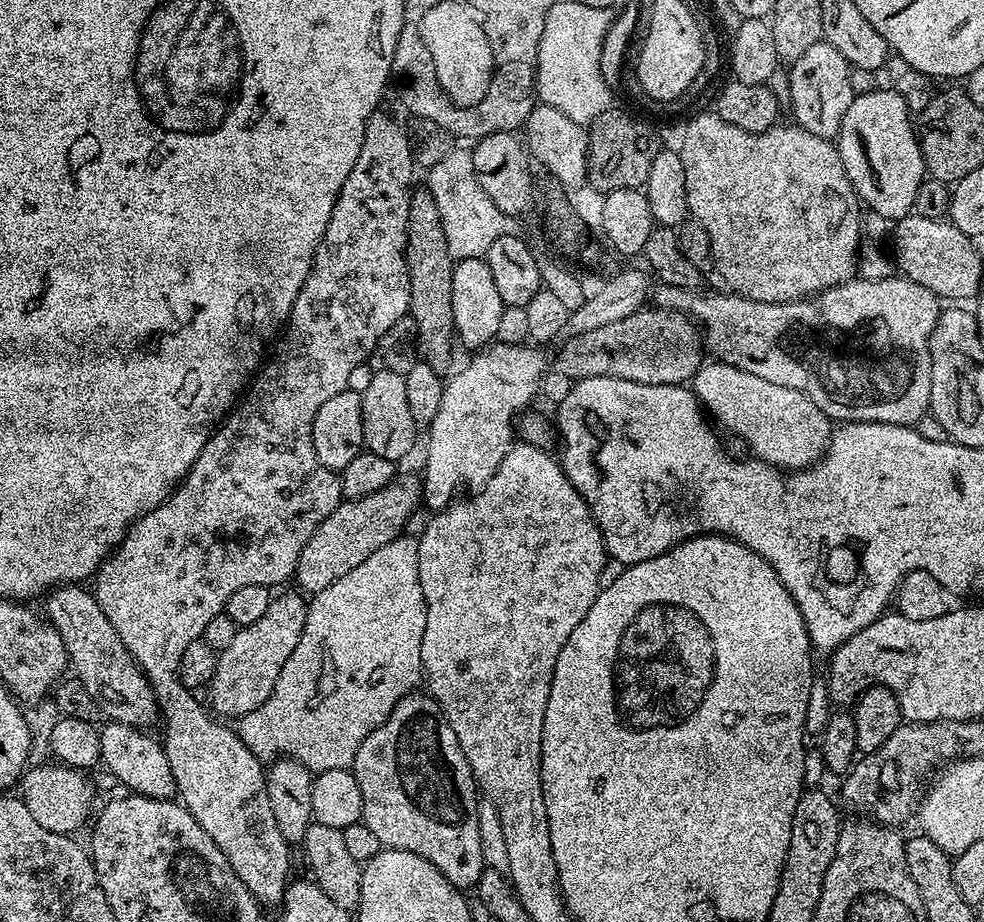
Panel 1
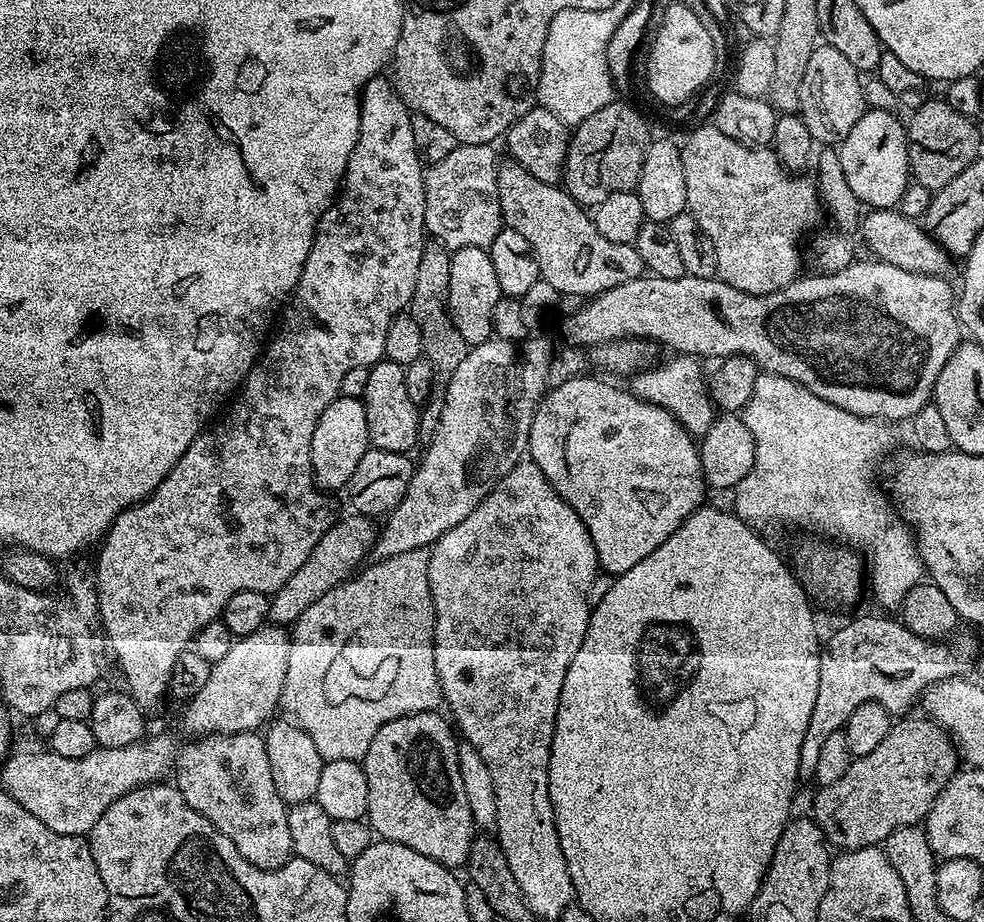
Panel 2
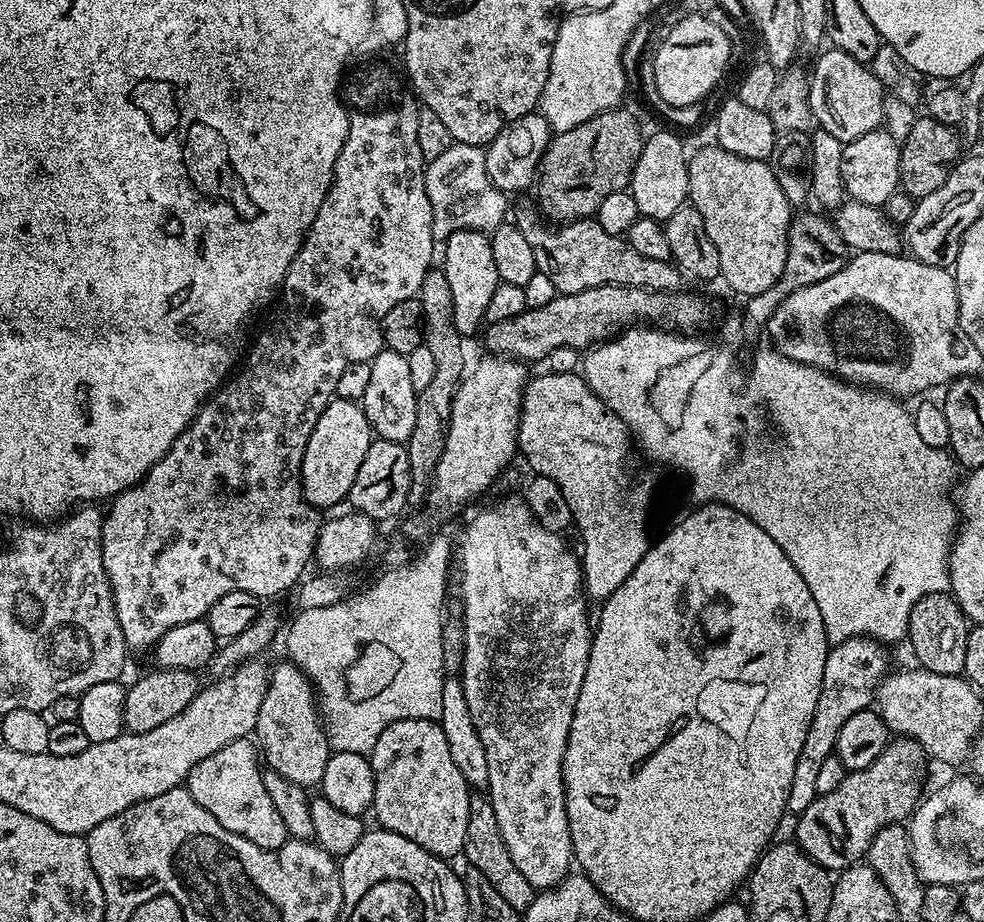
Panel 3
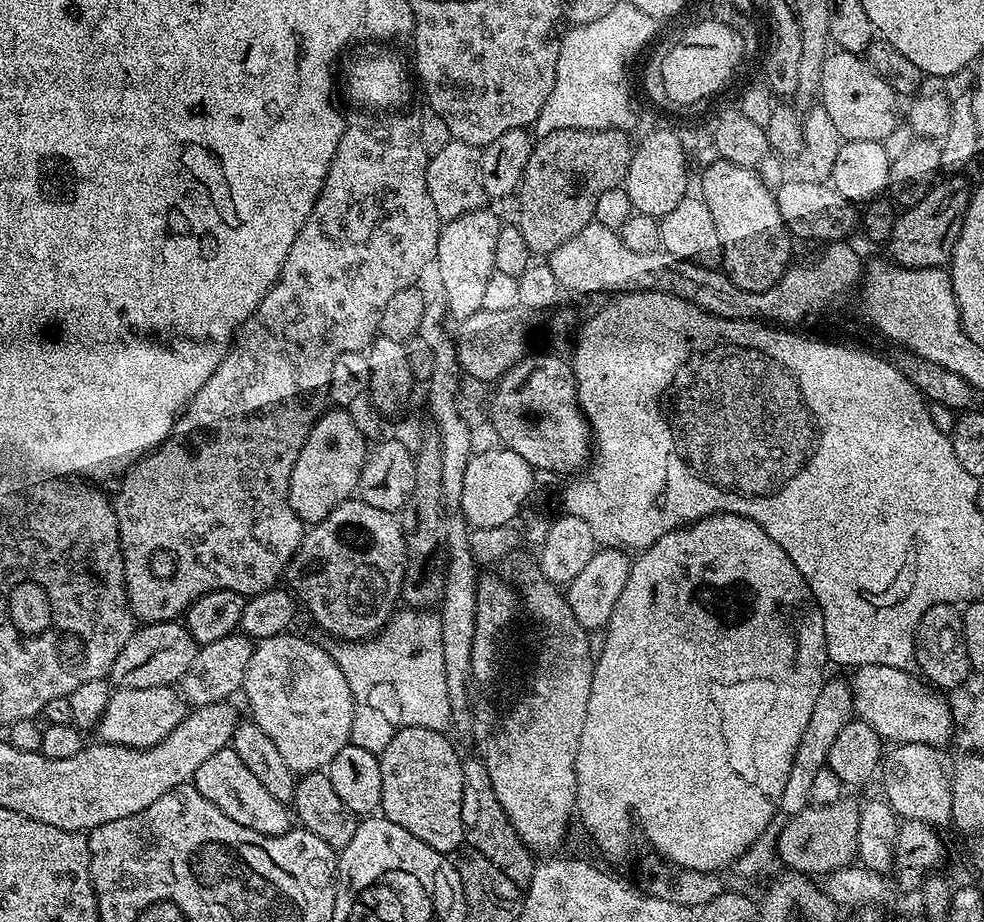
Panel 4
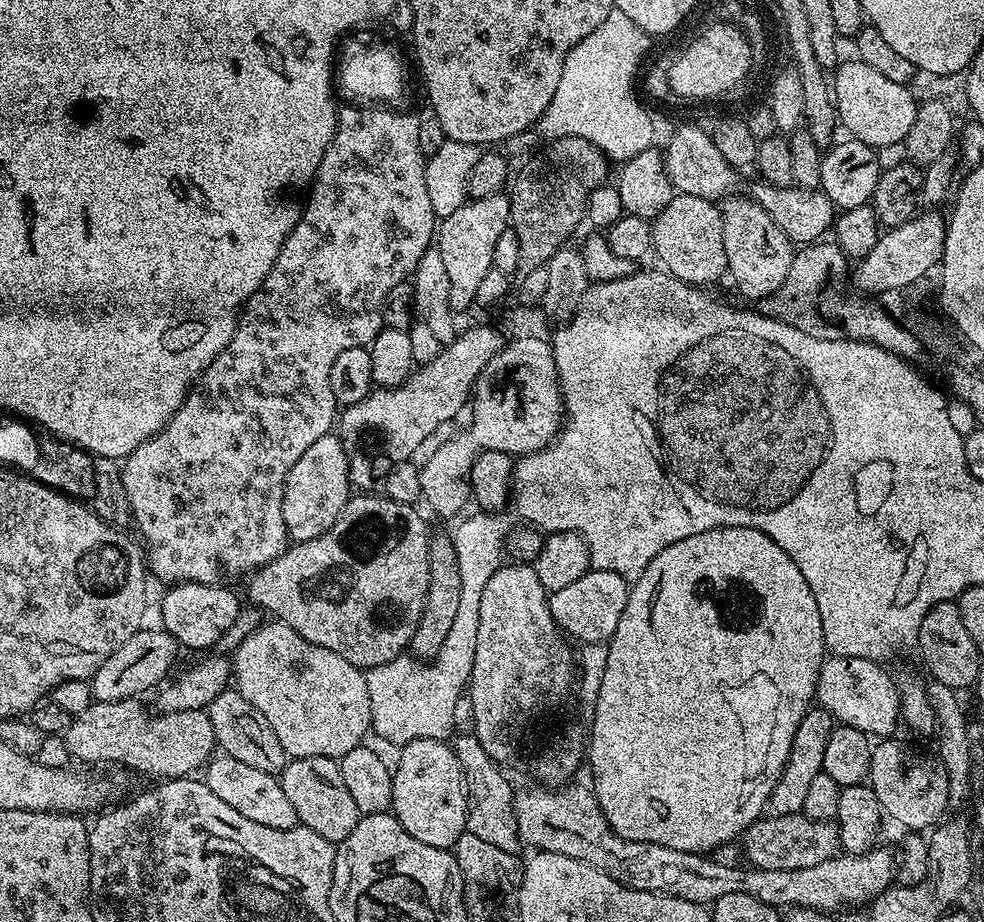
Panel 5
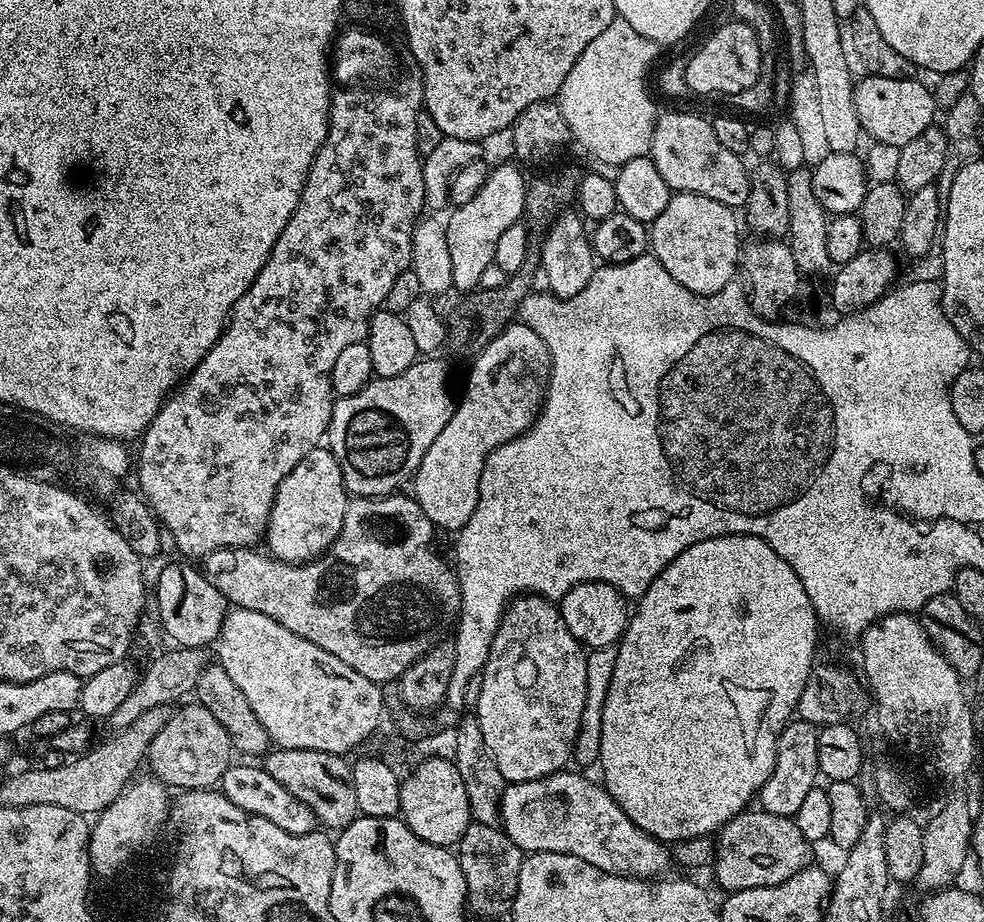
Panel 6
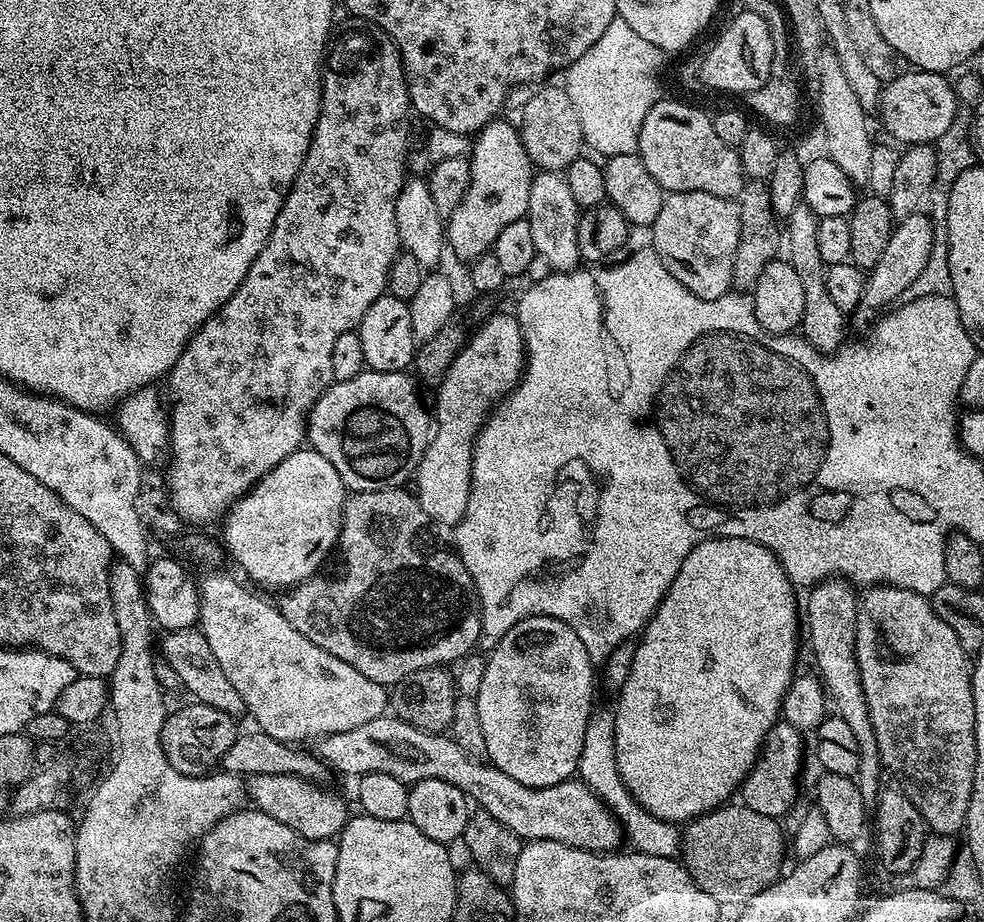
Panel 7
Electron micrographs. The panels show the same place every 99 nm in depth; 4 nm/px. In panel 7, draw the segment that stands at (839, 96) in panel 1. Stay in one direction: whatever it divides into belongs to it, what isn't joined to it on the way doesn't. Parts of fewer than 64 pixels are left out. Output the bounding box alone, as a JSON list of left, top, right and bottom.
[878,70,958,145]

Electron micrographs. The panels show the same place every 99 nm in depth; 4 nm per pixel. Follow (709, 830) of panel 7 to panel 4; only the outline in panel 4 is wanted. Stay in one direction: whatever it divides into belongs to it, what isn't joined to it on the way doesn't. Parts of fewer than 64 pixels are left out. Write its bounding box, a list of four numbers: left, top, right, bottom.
[776,799,860,878]

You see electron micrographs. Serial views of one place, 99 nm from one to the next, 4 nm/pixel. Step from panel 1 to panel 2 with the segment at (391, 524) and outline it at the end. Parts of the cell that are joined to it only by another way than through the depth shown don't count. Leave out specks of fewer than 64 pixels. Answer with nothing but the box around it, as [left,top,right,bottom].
[268,514,378,626]

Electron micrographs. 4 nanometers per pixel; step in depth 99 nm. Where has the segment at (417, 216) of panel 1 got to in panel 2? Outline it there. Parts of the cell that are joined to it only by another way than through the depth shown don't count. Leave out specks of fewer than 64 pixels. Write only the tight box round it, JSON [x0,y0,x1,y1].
[410,242,470,438]

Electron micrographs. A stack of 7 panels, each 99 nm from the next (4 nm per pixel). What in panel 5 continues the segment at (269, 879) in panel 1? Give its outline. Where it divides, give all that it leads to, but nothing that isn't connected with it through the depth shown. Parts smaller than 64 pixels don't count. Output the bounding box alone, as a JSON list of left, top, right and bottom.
[122,111,438,830]

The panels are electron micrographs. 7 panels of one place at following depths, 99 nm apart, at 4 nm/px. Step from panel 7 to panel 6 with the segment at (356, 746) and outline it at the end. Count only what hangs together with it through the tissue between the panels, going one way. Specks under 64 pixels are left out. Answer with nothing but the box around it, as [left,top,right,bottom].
[500,770,674,880]

